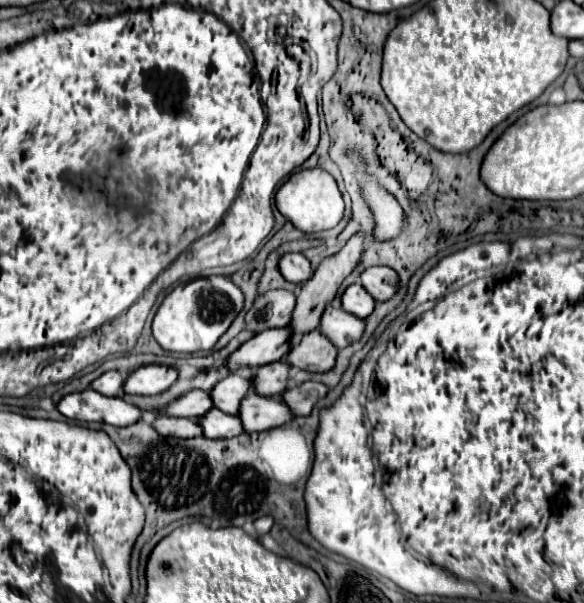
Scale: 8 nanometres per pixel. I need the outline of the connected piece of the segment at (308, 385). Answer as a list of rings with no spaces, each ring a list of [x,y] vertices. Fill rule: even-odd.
[[[304,381],[298,387],[286,389],[282,393],[284,405],[292,411],[292,415],[310,415],[312,407],[328,393],[328,387],[316,381]]]

